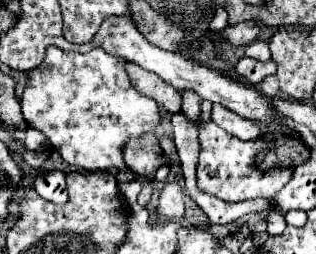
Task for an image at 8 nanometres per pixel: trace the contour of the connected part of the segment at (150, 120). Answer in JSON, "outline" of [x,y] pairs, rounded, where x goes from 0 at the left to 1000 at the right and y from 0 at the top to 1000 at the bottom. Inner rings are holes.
{"outline":[[[161,189],[149,197],[149,228],[136,260],[117,260],[111,276],[85,283],[92,323],[66,378],[66,441],[79,480],[98,504],[136,520],[155,543],[161,575],[193,598],[206,638],[282,677],[370,661],[377,724],[396,717],[389,575],[402,543],[408,535],[446,543],[465,520],[491,520],[509,472],[497,402],[427,362],[389,260],[396,236],[345,220],[332,197],[288,197],[275,213],[244,213],[244,205],[199,205],[187,189]]]}

